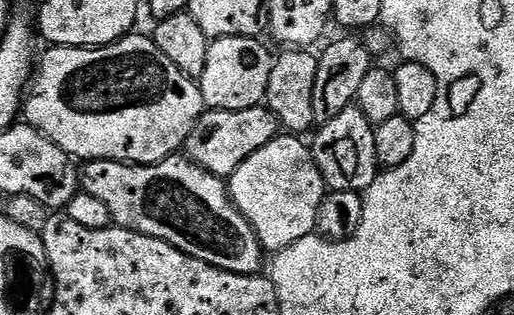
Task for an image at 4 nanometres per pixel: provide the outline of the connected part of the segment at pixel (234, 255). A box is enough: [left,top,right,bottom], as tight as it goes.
[81,155,265,273]

